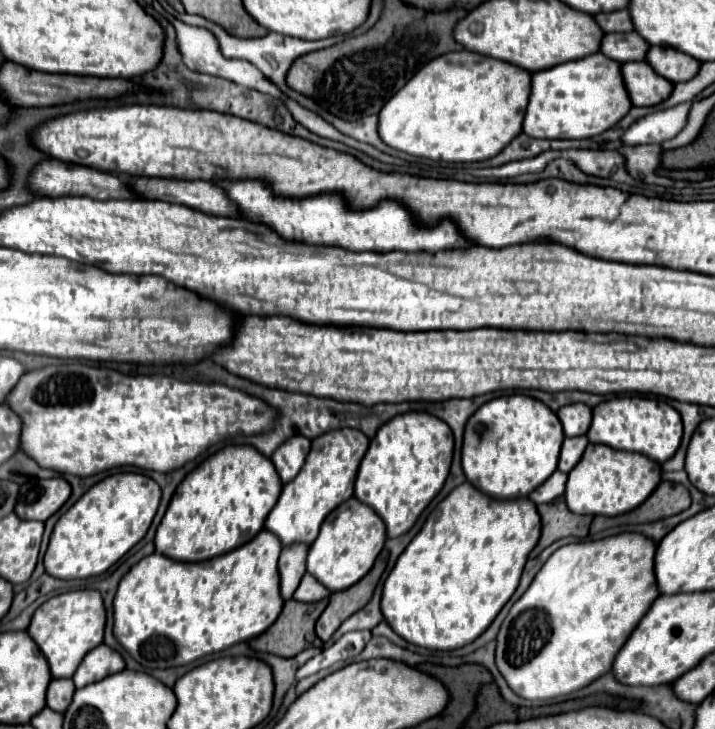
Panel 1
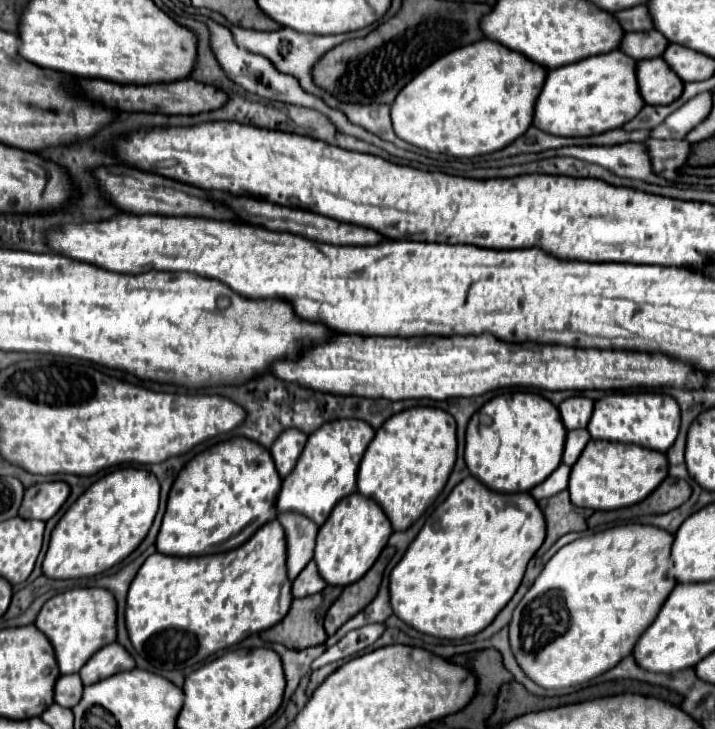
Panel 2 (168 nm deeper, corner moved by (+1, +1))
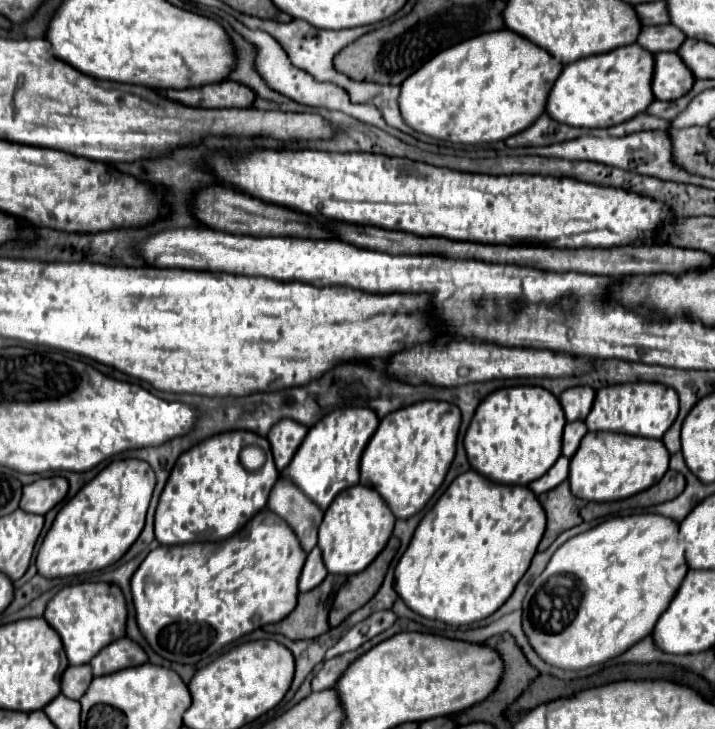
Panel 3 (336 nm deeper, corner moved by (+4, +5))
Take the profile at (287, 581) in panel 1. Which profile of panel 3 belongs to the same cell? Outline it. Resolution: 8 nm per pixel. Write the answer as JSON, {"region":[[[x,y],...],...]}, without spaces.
{"region":[[[278,480],[274,484],[268,498],[268,508],[288,522],[304,552],[310,552],[316,546],[316,534],[324,512],[316,508],[316,504],[310,502],[292,482]]]}

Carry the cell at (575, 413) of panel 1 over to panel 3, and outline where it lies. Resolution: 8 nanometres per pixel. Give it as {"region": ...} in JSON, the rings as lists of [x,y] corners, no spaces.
{"region":[[[576,386],[576,388],[568,388],[560,394],[560,404],[564,408],[566,420],[568,422],[576,422],[576,420],[584,420],[592,408],[596,392],[590,386]]]}

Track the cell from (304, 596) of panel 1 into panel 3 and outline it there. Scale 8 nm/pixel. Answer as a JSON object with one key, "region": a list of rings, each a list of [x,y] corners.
{"region":[[[314,548],[308,558],[306,558],[306,564],[302,568],[302,576],[300,576],[300,592],[308,592],[312,588],[316,588],[324,578],[326,578],[326,568],[324,568],[324,562],[322,562],[322,556],[320,556],[320,548]]]}

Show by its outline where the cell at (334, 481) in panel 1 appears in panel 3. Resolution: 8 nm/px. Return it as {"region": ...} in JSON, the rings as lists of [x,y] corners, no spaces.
{"region":[[[344,408],[326,414],[308,430],[292,462],[280,472],[280,478],[294,482],[294,486],[298,486],[320,510],[326,510],[338,492],[358,484],[360,456],[376,432],[378,422],[378,416],[370,412],[370,408]]]}

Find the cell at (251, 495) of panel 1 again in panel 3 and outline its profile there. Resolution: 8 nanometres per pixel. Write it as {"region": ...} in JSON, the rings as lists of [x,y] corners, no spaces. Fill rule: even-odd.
{"region":[[[232,430],[232,432],[222,432],[212,438],[202,440],[200,444],[196,444],[194,448],[184,452],[176,460],[176,464],[170,472],[170,478],[164,486],[164,492],[162,492],[158,508],[156,508],[156,540],[164,546],[226,540],[232,534],[236,534],[238,530],[242,530],[258,512],[262,512],[266,508],[266,500],[268,500],[270,490],[276,484],[276,480],[278,480],[278,470],[272,460],[270,444],[266,438],[262,438],[254,432],[246,432],[246,430]],[[248,444],[256,444],[256,446],[264,448],[264,452],[266,452],[266,464],[256,472],[248,472],[240,464],[240,458],[238,458],[240,450]]]}

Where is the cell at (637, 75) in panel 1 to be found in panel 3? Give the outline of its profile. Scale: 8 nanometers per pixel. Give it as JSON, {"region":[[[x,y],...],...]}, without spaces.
{"region":[[[676,52],[654,54],[652,92],[658,100],[674,100],[684,96],[694,84],[692,72],[682,64]]]}

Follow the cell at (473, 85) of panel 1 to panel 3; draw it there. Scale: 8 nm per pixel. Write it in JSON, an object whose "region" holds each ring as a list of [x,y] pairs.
{"region":[[[504,28],[442,50],[442,54],[434,56],[430,64],[424,64],[402,84],[398,104],[404,122],[420,134],[454,144],[490,144],[526,130],[544,112],[546,96],[560,70],[562,64],[556,58],[530,40]]]}

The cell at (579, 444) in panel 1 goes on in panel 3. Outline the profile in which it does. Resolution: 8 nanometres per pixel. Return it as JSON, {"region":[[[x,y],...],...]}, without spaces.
{"region":[[[570,422],[564,428],[564,440],[562,440],[562,456],[572,458],[580,446],[580,440],[586,436],[588,428],[584,422]]]}

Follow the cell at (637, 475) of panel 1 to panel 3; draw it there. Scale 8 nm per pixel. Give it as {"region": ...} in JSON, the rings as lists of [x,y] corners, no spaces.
{"region":[[[588,432],[574,458],[570,460],[570,490],[576,498],[594,502],[612,502],[630,498],[650,486],[654,486],[668,470],[670,452],[662,440],[612,434],[612,432]]]}

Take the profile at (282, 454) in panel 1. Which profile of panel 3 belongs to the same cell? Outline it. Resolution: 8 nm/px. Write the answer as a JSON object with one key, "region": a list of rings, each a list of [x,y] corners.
{"region":[[[280,420],[268,432],[268,440],[270,440],[274,462],[276,462],[278,470],[284,470],[290,464],[294,452],[302,444],[306,432],[308,432],[308,428],[298,424],[296,420]]]}

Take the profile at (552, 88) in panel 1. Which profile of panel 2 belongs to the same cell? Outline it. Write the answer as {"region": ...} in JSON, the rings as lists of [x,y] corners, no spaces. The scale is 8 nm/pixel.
{"region":[[[621,50],[591,56],[551,70],[535,106],[533,126],[555,136],[593,136],[621,128],[645,106],[635,72],[637,60]]]}

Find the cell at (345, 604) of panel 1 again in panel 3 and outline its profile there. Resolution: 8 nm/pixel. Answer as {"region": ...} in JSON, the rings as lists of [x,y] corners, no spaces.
{"region":[[[392,536],[386,548],[378,554],[378,560],[374,560],[374,564],[366,568],[366,572],[358,572],[358,576],[350,576],[346,584],[336,592],[336,598],[332,602],[330,616],[328,616],[328,622],[332,628],[344,622],[352,612],[362,608],[378,592],[398,546],[400,546],[400,540]]]}

